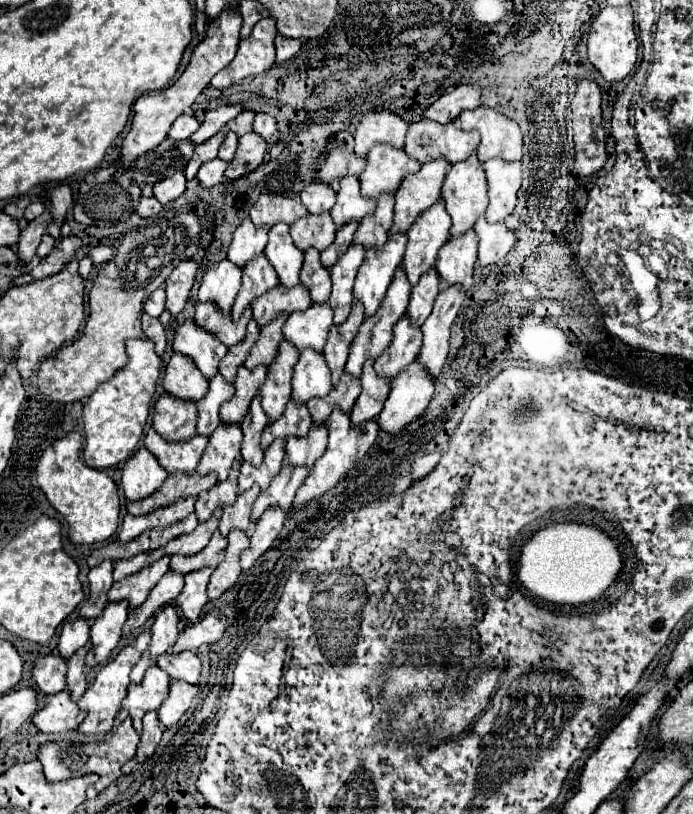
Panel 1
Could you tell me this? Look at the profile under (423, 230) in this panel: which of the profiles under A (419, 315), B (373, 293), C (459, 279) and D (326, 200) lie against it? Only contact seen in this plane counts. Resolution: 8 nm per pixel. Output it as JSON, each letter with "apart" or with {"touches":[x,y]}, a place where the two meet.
{"A":{"touches":[421,276]},"B":{"touches":[404,251]},"C":{"touches":[439,250]},"D":"apart"}

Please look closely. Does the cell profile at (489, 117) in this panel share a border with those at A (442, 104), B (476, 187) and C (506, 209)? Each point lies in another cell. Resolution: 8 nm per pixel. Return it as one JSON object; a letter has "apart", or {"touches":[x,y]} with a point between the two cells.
{"A":{"touches":[467,109]},"B":{"touches":[478,159]},"C":{"touches":[502,159]}}

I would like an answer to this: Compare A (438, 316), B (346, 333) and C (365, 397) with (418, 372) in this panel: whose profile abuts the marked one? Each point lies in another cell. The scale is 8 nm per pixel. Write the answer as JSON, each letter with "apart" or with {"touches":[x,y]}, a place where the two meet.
{"A":{"touches":[425,370]},"B":"apart","C":{"touches":[383,402]}}

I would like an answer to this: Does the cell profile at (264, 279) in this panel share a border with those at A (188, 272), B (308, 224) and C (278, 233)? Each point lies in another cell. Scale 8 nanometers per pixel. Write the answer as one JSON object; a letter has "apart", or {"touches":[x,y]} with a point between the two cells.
{"A":"apart","B":"apart","C":{"touches":[271,267]}}

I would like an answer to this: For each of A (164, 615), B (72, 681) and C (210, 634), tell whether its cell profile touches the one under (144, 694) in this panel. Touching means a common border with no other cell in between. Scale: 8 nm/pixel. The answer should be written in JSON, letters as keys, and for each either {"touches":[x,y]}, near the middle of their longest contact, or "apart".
{"A":{"touches":[144,675]},"B":"apart","C":"apart"}

